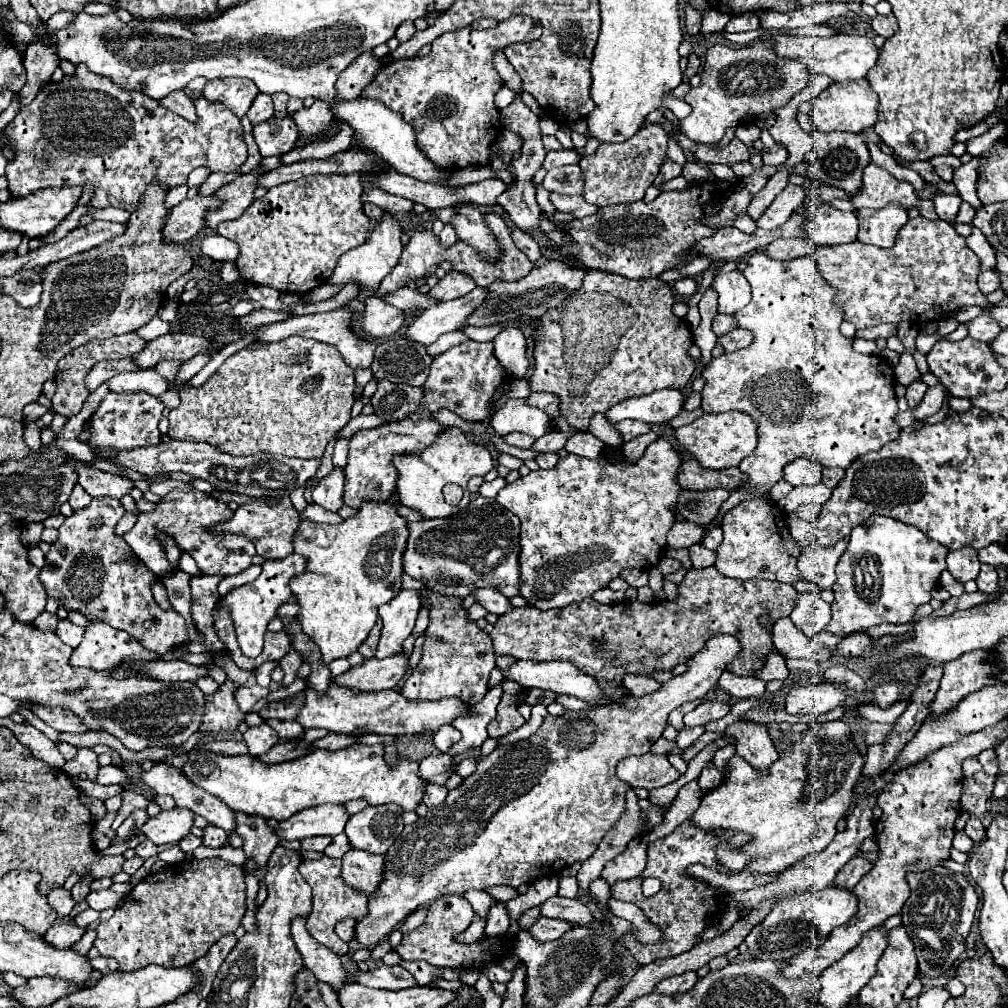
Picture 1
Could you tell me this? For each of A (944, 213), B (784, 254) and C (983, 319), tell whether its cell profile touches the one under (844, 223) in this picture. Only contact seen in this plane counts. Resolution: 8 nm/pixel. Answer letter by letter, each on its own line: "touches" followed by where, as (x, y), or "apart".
A: apart
B: touches (809, 241)
C: apart

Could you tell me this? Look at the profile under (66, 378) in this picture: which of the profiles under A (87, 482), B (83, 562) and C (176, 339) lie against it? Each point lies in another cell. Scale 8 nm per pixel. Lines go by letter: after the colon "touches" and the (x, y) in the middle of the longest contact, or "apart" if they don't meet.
A: apart
B: apart
C: touches (140, 351)

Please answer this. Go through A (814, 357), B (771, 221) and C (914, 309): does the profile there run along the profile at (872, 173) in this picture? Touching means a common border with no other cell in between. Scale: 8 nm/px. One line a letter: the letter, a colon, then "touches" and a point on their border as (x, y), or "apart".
A: apart
B: apart
C: touches (929, 218)

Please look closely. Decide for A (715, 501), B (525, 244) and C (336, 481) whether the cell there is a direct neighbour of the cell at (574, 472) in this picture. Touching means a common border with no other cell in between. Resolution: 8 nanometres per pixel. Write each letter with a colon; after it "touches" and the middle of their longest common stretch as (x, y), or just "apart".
A: touches (677, 498)
B: apart
C: apart

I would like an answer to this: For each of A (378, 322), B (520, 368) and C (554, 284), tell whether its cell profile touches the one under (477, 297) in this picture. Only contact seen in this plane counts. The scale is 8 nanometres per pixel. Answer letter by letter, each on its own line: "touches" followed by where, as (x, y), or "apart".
A: touches (404, 326)
B: apart
C: touches (476, 306)

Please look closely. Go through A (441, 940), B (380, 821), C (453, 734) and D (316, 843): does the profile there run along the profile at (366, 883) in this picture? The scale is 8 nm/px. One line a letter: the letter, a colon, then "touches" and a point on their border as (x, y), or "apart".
A: apart
B: touches (367, 851)
C: apart
D: apart

